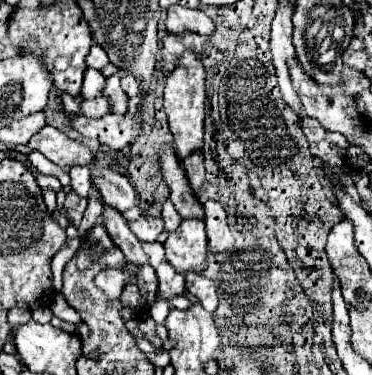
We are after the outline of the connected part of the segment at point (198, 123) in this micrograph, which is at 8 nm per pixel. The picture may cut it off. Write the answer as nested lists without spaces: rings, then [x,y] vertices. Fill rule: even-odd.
[[[187,50],[181,56],[179,66],[167,76],[165,84],[165,112],[169,120],[171,134],[175,138],[175,148],[179,160],[203,148],[203,120],[205,120],[205,70],[195,52]]]

